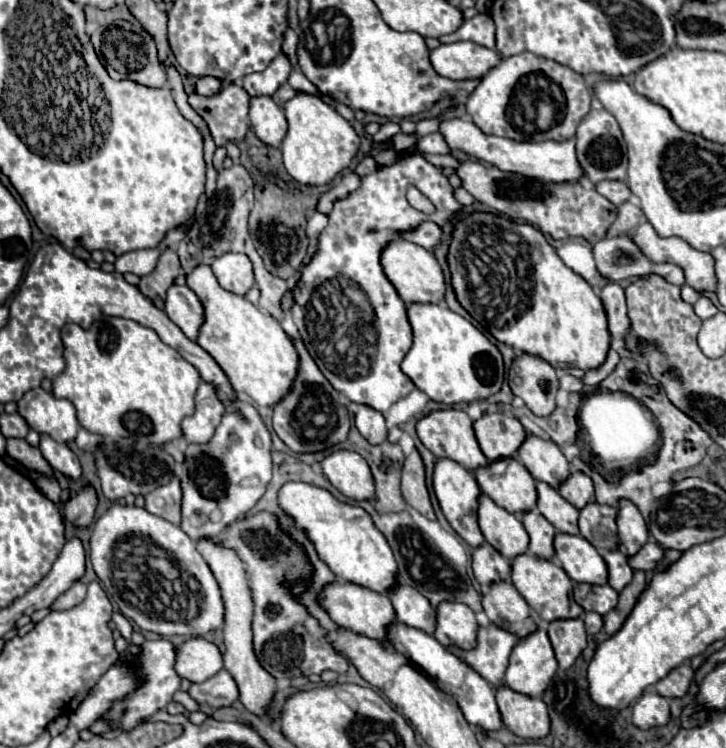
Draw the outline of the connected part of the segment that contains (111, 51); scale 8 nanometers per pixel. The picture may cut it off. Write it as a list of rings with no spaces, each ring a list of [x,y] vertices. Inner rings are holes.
[[[114,21],[112,25],[102,25],[92,33],[92,45],[110,75],[118,73],[120,77],[140,83],[144,87],[166,85],[166,73],[164,67],[158,63],[154,39],[140,25],[132,25],[128,21]]]

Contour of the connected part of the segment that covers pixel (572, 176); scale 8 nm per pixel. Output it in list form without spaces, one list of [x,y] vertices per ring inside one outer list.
[[[446,119],[440,123],[440,133],[444,133],[450,147],[460,149],[480,161],[492,163],[502,171],[518,173],[530,179],[562,185],[562,183],[578,183],[584,177],[584,169],[576,157],[576,139],[558,143],[558,141],[542,141],[542,143],[518,143],[506,137],[484,135],[472,121],[464,119]]]

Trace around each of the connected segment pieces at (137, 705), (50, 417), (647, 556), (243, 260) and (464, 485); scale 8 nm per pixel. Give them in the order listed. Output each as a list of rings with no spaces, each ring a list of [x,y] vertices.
[[[168,639],[144,641],[142,655],[140,655],[140,673],[146,679],[146,683],[138,687],[138,693],[132,693],[130,697],[116,701],[104,719],[112,721],[114,729],[122,727],[128,731],[128,729],[134,729],[144,717],[150,717],[156,711],[164,709],[172,701],[172,695],[180,689],[180,681],[182,681],[174,669],[174,663],[176,663],[176,645],[172,641]]]
[[[42,387],[24,393],[18,401],[18,413],[30,429],[50,435],[58,443],[68,443],[76,437],[78,419],[74,405],[68,399],[56,399]]]
[[[648,541],[644,547],[640,547],[640,551],[636,555],[628,555],[628,565],[632,569],[648,571],[648,569],[656,567],[656,563],[662,559],[662,555],[664,555],[662,547],[658,547],[656,543]]]
[[[226,253],[212,263],[212,271],[218,277],[220,285],[234,293],[246,295],[254,287],[254,271],[252,261],[244,253]]]
[[[436,457],[434,461],[434,473],[432,473],[432,487],[438,497],[440,509],[452,529],[468,543],[468,545],[482,545],[482,531],[478,529],[478,521],[474,521],[474,501],[478,501],[478,483],[474,481],[474,475],[464,469],[460,463],[446,459],[446,457]]]

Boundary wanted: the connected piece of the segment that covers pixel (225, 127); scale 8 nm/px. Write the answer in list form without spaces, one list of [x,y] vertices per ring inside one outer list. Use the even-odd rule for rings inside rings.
[[[228,83],[212,97],[192,93],[188,103],[206,121],[216,147],[224,147],[228,141],[242,141],[246,137],[250,129],[250,95],[240,85]]]

